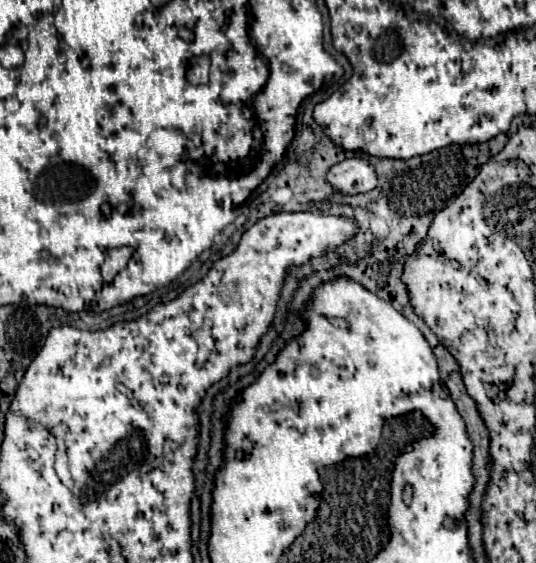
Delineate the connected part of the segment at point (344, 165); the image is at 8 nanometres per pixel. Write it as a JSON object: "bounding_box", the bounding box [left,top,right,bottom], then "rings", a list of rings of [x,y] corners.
{"bounding_box":[326,156,378,194],"rings":[[[358,156],[342,160],[334,165],[328,171],[326,180],[344,194],[370,192],[378,186],[378,174],[374,166],[368,160]]]}

